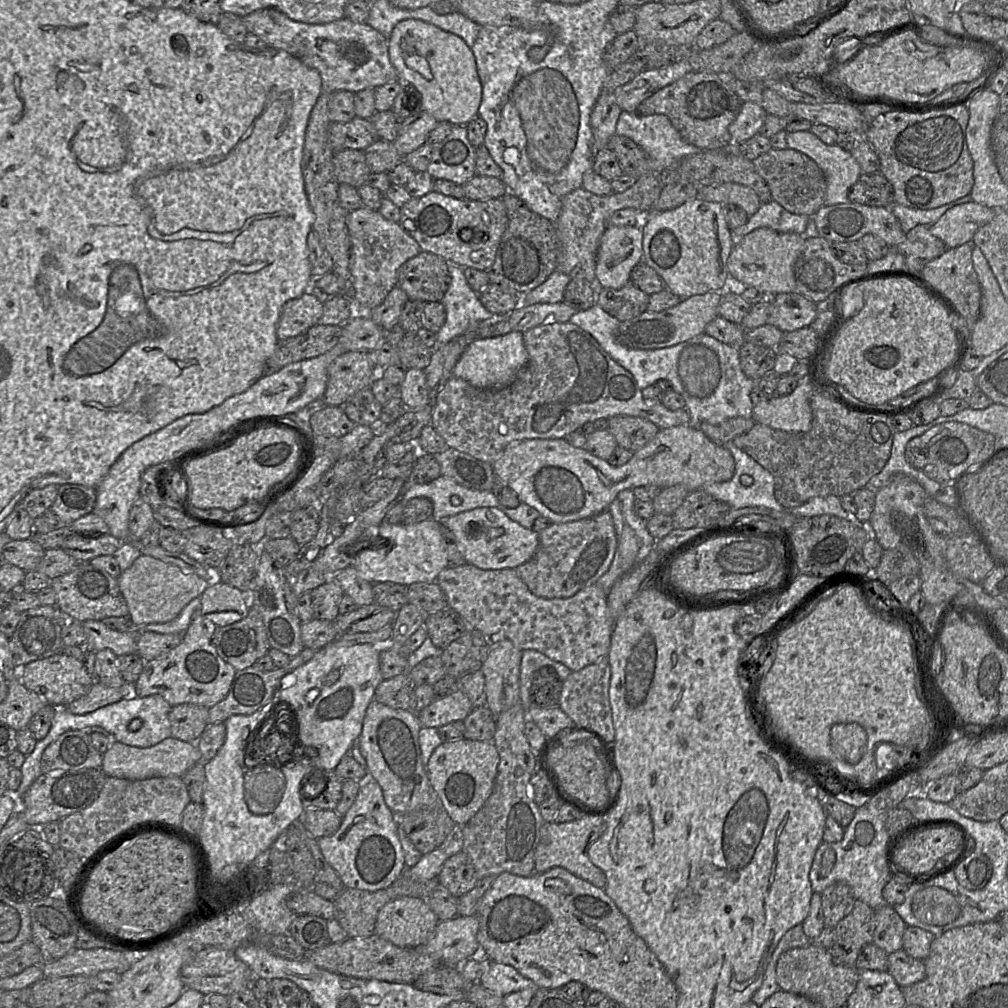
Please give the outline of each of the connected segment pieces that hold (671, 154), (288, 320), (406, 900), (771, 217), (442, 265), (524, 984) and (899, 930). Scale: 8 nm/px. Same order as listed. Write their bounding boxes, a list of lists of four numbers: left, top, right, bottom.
[[616,111,702,174],[277,290,324,340],[375,897,438,947],[732,201,811,239],[397,251,450,302],[477,961,538,997],[873,904,907,954]]

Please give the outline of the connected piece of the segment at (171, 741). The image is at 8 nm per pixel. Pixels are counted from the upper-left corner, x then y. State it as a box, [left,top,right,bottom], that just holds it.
[100,737,202,780]

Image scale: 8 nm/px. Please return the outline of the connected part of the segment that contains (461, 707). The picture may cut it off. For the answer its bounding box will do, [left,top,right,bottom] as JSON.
[417,689,473,728]

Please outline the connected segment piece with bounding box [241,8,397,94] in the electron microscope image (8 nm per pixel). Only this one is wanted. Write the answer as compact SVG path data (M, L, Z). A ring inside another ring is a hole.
M275 8L257 10L241 18L248 33L260 37L268 47L284 50L306 66L316 69L321 76L323 92L331 94L336 91L347 90L356 93L397 80L397 72L388 56L388 39L367 23L356 23L344 17L324 24L306 24L290 19Z

